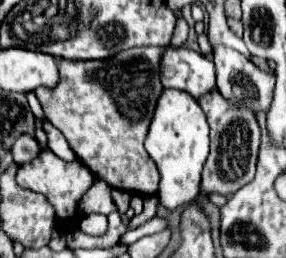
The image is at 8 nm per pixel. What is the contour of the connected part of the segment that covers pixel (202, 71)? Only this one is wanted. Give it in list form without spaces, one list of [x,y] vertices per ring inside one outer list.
[[[167,47],[161,55],[161,67],[173,67],[175,75],[163,81],[163,87],[173,87],[179,91],[191,93],[199,99],[203,93],[215,89],[215,65],[209,57],[185,49],[185,47]]]

